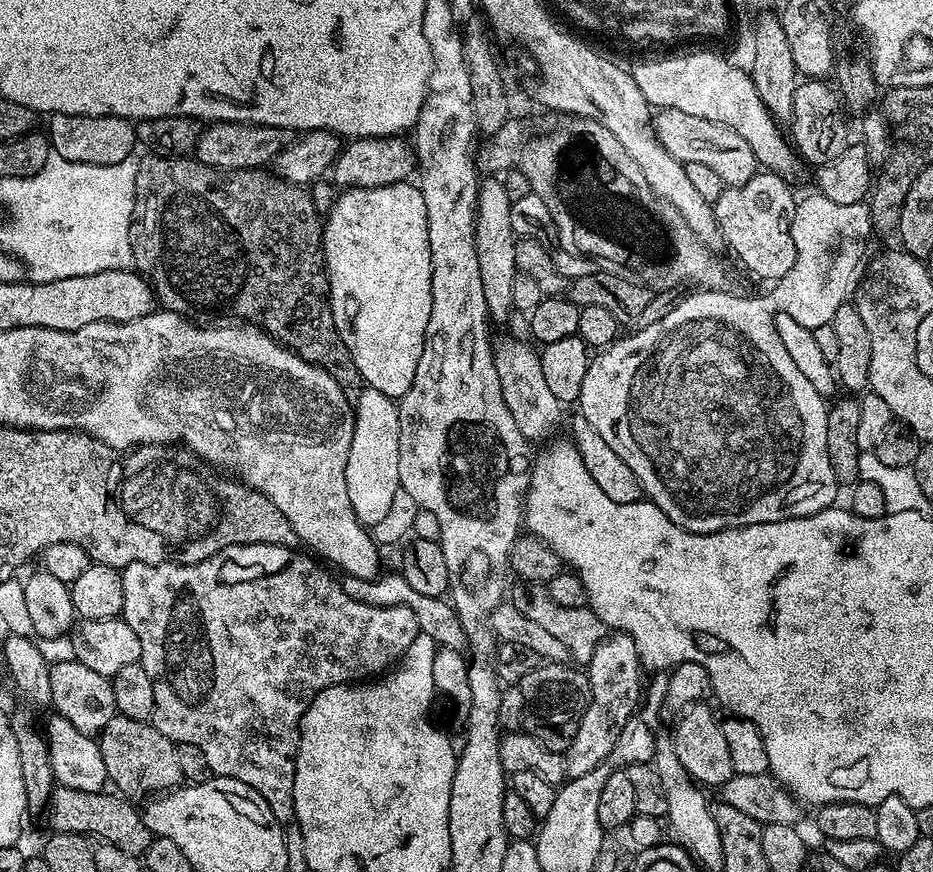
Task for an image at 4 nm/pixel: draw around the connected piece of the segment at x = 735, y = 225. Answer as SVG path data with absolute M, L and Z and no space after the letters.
M760 170L746 182L725 187L724 193L714 201L716 221L720 227L723 243L728 243L729 250L754 275L761 276L762 279L769 280L769 282L780 280L784 274L790 271L790 266L794 265L795 248L791 237L791 218L798 200L796 196L792 197L788 184L789 181L785 177L767 170Z

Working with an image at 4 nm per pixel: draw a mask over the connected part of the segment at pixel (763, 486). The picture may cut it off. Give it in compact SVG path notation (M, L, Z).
M693 291L693 296L686 297L685 295L680 298L666 317L654 322L653 325L646 325L645 328L637 327L629 336L621 335L613 344L608 345L599 354L593 355L586 370L586 378L582 378L582 390L578 401L579 415L584 416L586 422L590 422L590 426L594 426L594 430L598 430L598 434L602 434L603 440L610 445L610 450L614 450L614 454L618 454L618 458L622 458L622 462L626 462L626 466L630 466L630 470L634 470L638 482L644 488L645 497L657 504L662 510L662 514L670 517L679 528L685 528L691 532L717 532L723 528L741 528L747 524L769 524L786 518L802 518L810 514L818 514L823 508L831 508L837 503L836 487L838 487L838 481L834 474L834 466L830 466L830 454L826 454L826 418L828 417L829 405L826 403L825 397L821 396L818 390L814 390L814 386L810 386L810 378L803 376L798 371L798 366L794 366L794 361L790 359L790 353L786 351L786 346L782 346L782 338L778 338L776 322L769 305L764 305L760 300L751 300L748 296L735 296L734 293L728 291Z

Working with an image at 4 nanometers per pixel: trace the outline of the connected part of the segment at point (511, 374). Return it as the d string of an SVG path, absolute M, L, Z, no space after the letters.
M512 334L505 335L495 337L492 349L494 370L498 370L498 382L502 386L502 398L506 398L506 406L514 423L529 442L547 441L560 420L561 402L554 398L550 385L542 374L540 352L527 339L519 339Z

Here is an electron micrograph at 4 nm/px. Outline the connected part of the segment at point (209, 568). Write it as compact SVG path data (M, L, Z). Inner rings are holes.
M231 544L196 564L134 562L124 567L120 574L124 603L122 618L130 626L130 630L138 634L138 642L142 642L140 663L144 665L146 674L150 674L150 682L154 682L154 710L150 723L176 744L198 746L198 750L206 754L209 773L246 782L246 786L258 790L258 794L266 798L276 821L285 826L291 825L296 818L292 797L296 748L300 745L300 720L303 719L304 711L308 709L312 699L331 684L364 682L387 673L404 655L410 642L414 642L416 635L421 632L418 618L414 618L414 610L410 610L405 604L374 606L350 598L343 583L339 579L335 580L319 559L303 551L295 552L296 550L295 547L286 544Z

